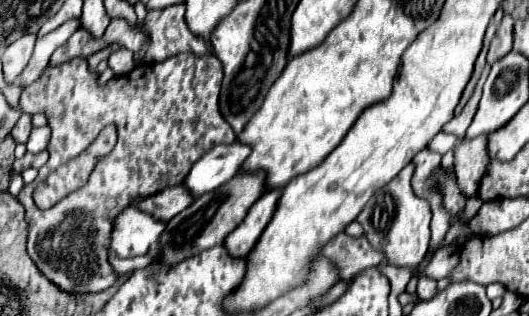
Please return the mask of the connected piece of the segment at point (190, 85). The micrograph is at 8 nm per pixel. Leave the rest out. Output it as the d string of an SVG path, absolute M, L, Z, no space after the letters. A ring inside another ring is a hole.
M212 52L204 56L176 54L156 64L142 62L132 74L110 78L106 84L100 84L98 72L88 68L88 58L74 58L48 70L22 92L22 112L44 112L52 128L48 162L40 168L38 178L26 184L18 194L30 222L28 254L48 280L72 294L100 292L114 284L116 272L108 264L110 218L124 210L134 196L148 196L168 186L182 184L192 162L204 152L222 142L232 144L236 140L232 126L228 126L218 108L218 84L222 84L222 78L222 64ZM106 124L116 124L118 128L116 148L96 162L82 188L68 194L52 208L40 210L32 198L34 188L60 164L84 152Z

